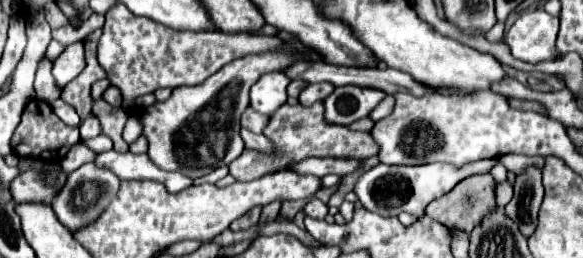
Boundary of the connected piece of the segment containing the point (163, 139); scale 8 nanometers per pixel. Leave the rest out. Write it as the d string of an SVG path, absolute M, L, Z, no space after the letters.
M287 50L245 56L229 62L203 84L175 88L169 100L139 108L137 114L143 126L143 136L149 142L151 162L165 172L181 172L189 178L199 178L219 166L231 164L245 150L239 132L241 114L249 106L249 88L261 78L261 74L287 68L289 64L293 62L291 52Z

